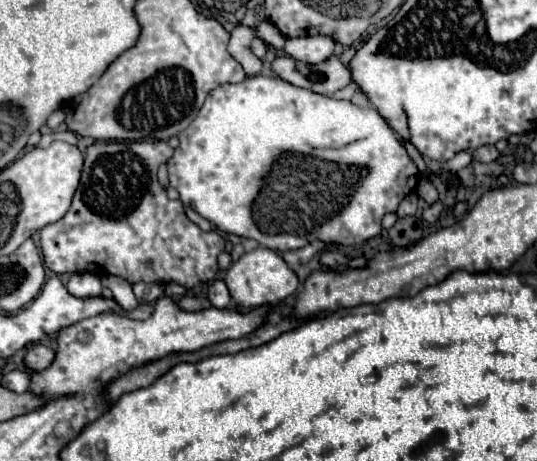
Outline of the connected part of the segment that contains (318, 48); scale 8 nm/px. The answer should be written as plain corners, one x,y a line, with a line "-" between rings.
327,35
295,37
295,39
287,39
283,51
289,57
305,63
323,63
323,59
329,59
333,55
335,41

